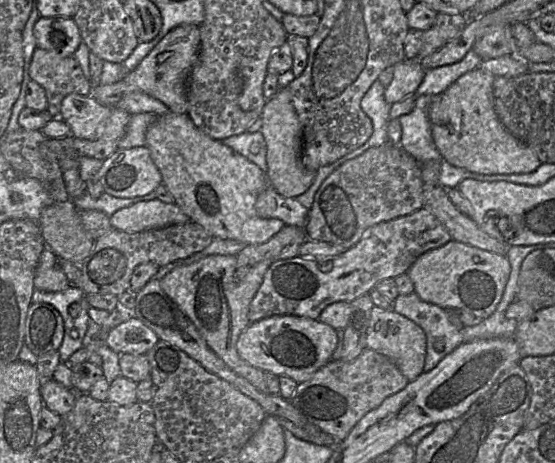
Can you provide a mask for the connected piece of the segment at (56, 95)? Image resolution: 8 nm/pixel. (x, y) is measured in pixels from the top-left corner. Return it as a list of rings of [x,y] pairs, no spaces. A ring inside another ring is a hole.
[[[39,47],[34,50],[29,75],[44,88],[47,111],[53,118],[59,118],[62,101],[67,95],[88,96],[93,89],[74,56],[60,56]]]

